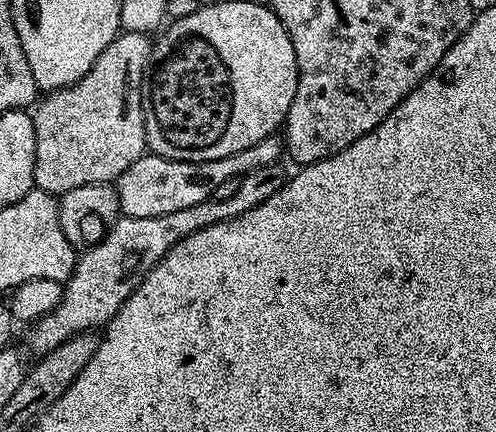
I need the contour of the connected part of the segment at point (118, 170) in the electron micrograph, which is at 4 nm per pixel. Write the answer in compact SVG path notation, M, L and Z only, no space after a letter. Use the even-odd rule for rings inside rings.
M121 32L98 55L94 67L78 79L78 83L55 89L35 106L34 123L34 179L35 188L53 195L74 191L74 187L103 185L115 182L130 167L130 163L145 156L148 136L144 122L144 83L148 62L152 59L154 41L146 33Z

